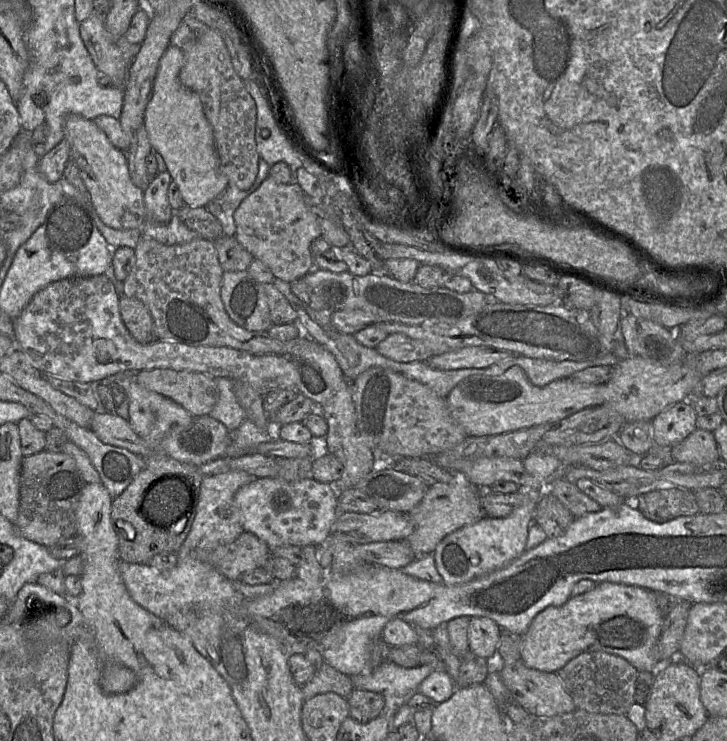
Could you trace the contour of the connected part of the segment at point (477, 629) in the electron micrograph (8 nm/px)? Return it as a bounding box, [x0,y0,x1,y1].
[469,618,502,659]

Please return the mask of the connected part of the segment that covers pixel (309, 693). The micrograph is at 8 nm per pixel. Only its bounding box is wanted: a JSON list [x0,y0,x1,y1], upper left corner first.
[302,662,354,700]

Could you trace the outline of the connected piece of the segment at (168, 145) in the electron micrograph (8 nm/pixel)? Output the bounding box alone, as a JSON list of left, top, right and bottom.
[144,45,228,207]

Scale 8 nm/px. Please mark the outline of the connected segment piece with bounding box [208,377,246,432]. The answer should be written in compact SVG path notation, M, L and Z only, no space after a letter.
M217 377L215 381L218 398L208 415L223 423L229 432L234 431L246 419L245 411L234 394L233 381L226 377Z

